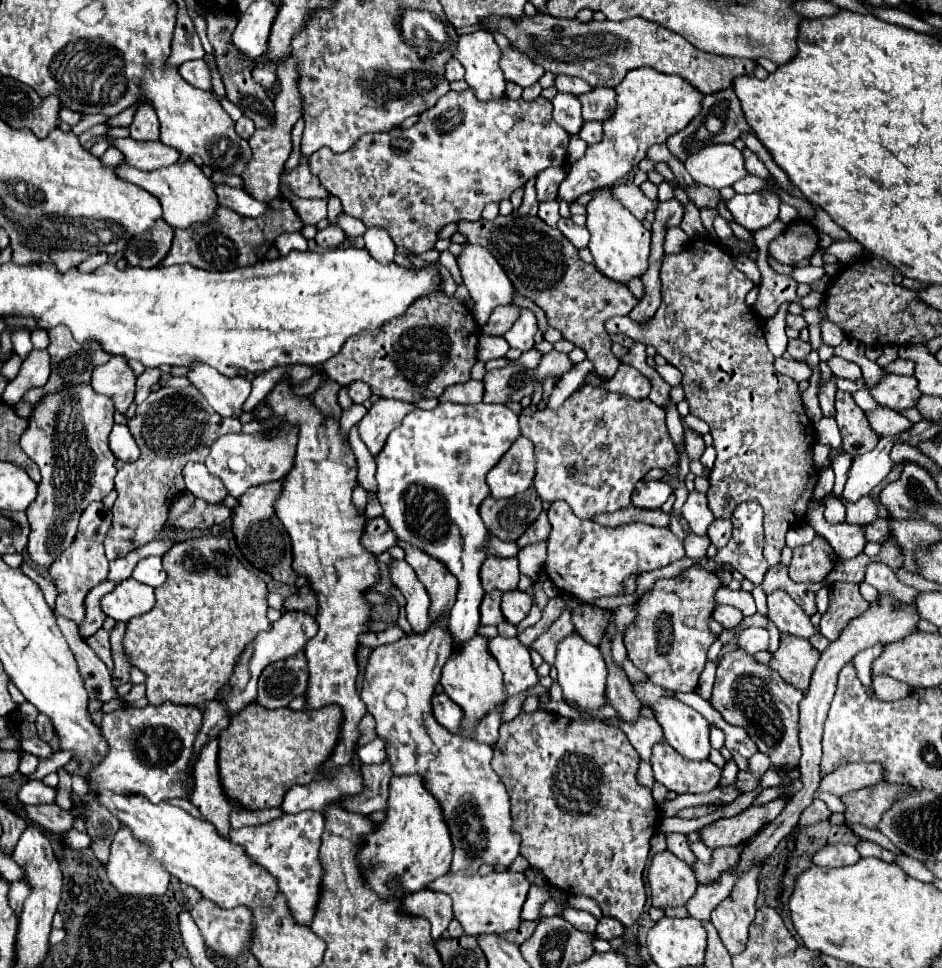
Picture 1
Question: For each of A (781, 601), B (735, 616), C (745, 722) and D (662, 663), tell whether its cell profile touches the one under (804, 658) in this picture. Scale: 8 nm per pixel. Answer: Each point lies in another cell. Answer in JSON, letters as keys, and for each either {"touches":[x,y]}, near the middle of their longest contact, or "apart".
{"A":{"touches":[795,635]},"B":"apart","C":{"touches":[785,680]},"D":"apart"}

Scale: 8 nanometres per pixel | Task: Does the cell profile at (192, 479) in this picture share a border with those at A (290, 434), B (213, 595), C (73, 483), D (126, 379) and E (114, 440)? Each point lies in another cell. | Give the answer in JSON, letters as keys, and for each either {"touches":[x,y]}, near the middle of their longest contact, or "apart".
{"A":{"touches":[216,477]},"B":"apart","C":"apart","D":"apart","E":"apart"}

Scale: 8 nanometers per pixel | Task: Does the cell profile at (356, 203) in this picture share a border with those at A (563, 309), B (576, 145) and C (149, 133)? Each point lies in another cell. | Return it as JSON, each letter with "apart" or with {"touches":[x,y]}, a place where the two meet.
{"A":{"touches":[470,220]},"B":{"touches":[567,149]},"C":"apart"}

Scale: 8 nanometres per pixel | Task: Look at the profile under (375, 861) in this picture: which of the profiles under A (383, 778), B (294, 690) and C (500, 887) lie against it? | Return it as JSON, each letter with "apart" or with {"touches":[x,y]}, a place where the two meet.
{"A":{"touches":[388,792]},"B":"apart","C":{"touches":[437,878]}}

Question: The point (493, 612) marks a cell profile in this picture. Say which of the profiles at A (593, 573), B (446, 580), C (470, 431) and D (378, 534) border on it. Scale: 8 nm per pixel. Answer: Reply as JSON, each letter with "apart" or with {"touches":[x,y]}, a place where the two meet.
{"A":"apart","B":"apart","C":{"touches":[479,608]},"D":"apart"}

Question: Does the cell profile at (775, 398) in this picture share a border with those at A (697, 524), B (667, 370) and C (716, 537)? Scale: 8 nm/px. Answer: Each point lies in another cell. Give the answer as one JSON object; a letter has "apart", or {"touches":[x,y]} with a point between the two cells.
{"A":{"touches":[707,507]},"B":{"touches":[677,370]},"C":{"touches":[723,518]}}

